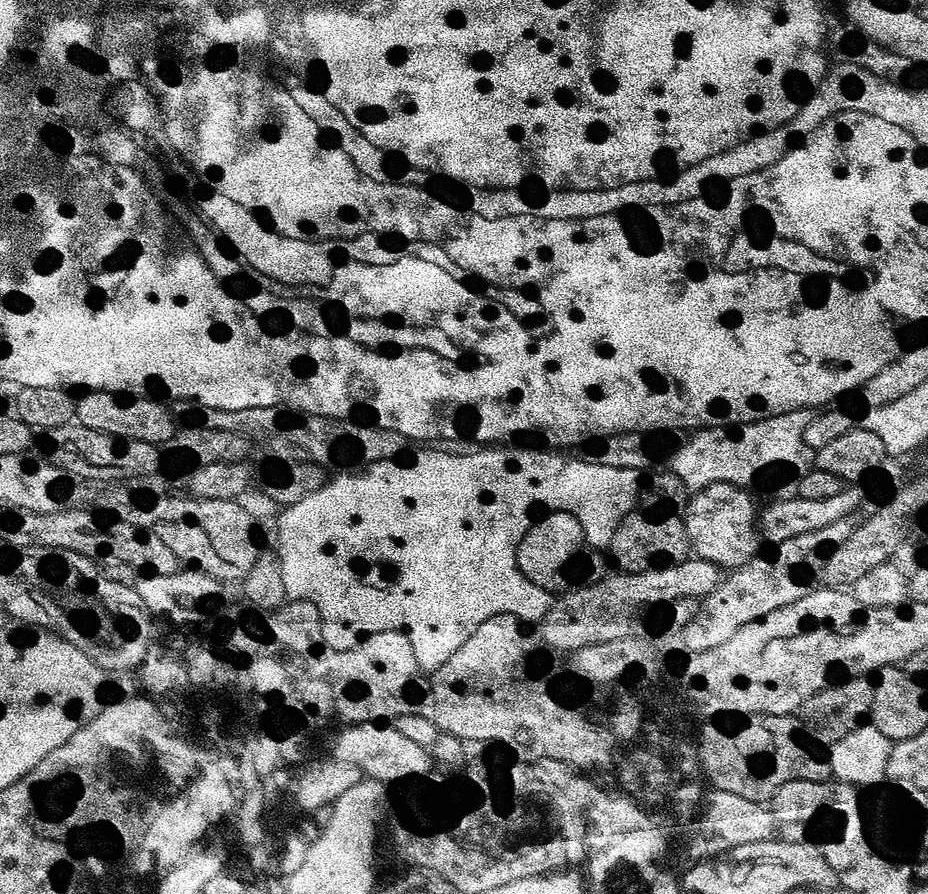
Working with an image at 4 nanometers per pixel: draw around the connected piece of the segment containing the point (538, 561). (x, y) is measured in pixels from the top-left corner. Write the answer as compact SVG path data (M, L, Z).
M546 512L532 523L530 530L526 530L522 542L518 542L516 565L534 586L556 594L569 583L568 567L575 562L580 547L585 544L586 525L573 512Z

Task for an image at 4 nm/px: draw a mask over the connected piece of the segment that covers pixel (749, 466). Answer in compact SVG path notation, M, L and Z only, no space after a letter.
M799 408L796 411L783 412L770 418L760 419L758 422L741 424L733 429L701 428L691 433L676 450L671 451L668 458L669 469L676 473L678 478L690 492L704 489L712 484L733 484L736 487L745 487L762 474L774 469L784 470L790 476L801 476L815 467L815 449L805 444L805 428L812 417L807 408Z

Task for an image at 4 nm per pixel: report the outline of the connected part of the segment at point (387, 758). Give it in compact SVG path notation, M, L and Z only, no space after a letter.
M391 723L350 724L339 729L340 732L332 740L331 759L351 762L364 771L365 777L393 782L392 780L412 780L415 776L424 776L434 768L434 760L429 749L418 746L398 734Z

